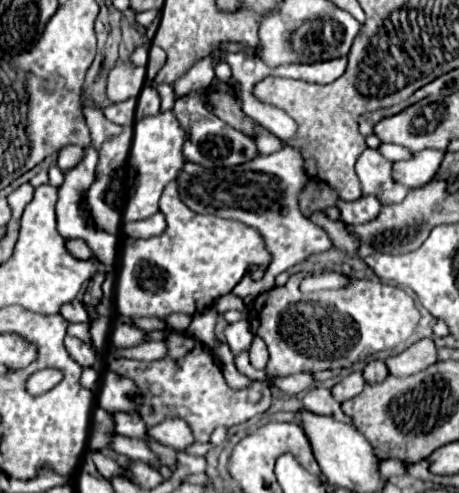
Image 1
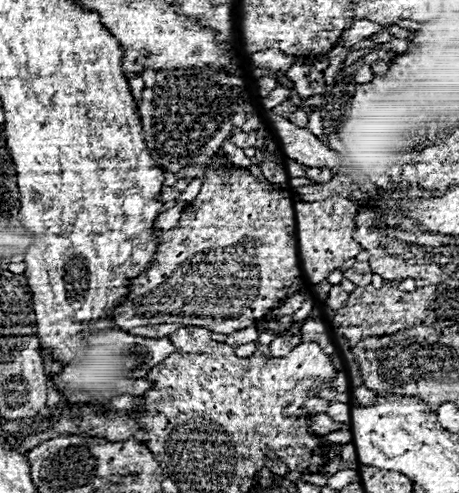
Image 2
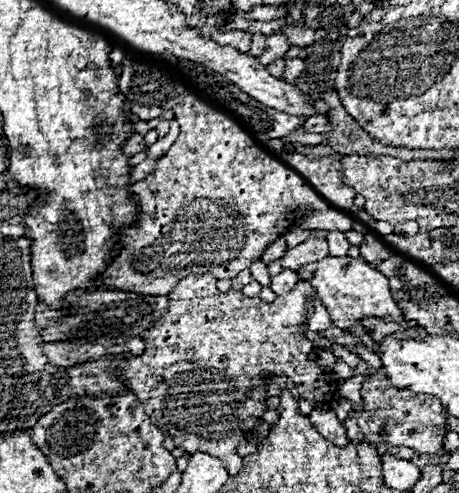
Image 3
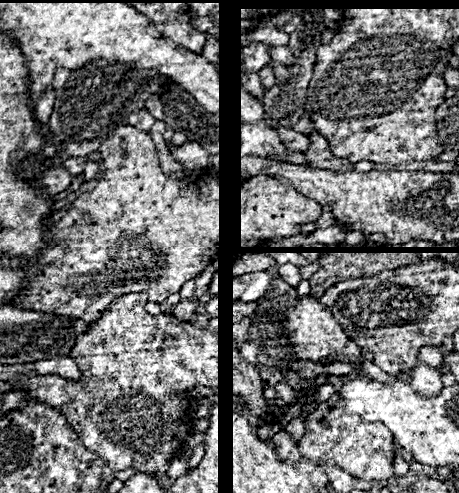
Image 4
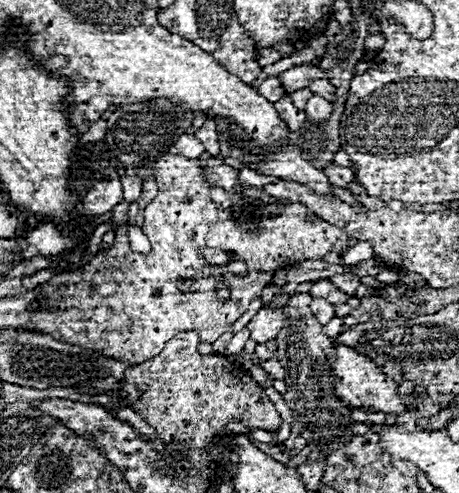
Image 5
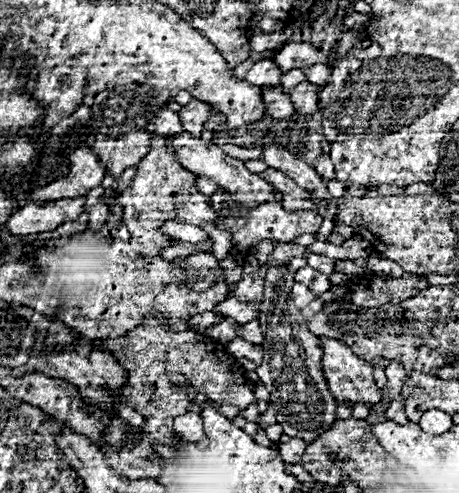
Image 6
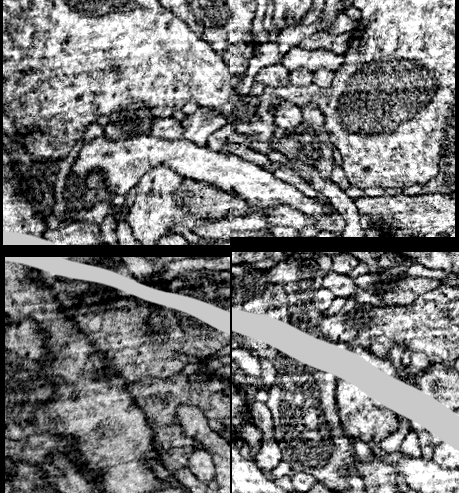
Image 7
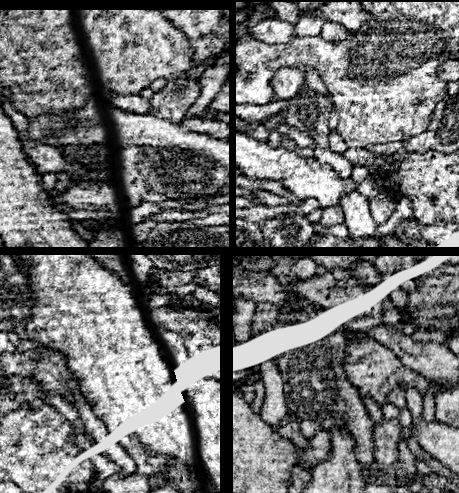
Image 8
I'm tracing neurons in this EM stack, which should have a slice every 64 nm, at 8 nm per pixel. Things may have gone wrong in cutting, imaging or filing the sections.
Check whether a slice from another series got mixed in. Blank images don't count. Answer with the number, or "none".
1

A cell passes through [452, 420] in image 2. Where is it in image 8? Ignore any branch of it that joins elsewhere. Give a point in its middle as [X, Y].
[452, 407]

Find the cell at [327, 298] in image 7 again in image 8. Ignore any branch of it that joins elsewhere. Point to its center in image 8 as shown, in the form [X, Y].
[305, 269]

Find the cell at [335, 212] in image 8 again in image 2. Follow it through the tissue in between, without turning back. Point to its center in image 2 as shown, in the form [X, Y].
[337, 298]

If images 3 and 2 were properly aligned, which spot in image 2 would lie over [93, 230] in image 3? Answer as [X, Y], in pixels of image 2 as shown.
[98, 273]

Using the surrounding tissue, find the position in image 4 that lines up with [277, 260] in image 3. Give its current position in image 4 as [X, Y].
[208, 282]

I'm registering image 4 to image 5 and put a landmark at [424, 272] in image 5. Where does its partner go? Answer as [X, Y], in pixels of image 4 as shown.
[390, 233]

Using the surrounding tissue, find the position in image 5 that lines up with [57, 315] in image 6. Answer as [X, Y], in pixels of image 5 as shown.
[79, 341]

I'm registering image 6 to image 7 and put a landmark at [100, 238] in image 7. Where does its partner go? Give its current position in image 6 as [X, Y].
[85, 218]

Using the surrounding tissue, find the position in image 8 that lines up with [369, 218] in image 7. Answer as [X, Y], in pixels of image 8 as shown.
[360, 179]

